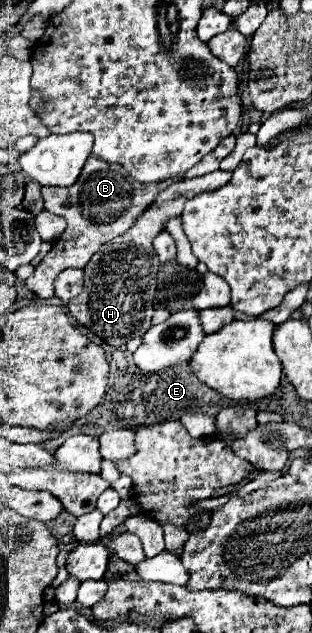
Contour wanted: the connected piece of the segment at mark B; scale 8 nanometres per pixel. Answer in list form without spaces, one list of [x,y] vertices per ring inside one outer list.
[[[90,156],[78,182],[68,188],[42,188],[44,208],[48,212],[60,214],[68,220],[68,226],[60,240],[52,244],[52,250],[36,266],[36,272],[26,280],[28,290],[40,298],[48,300],[54,296],[54,278],[64,268],[84,268],[94,252],[108,240],[124,234],[134,220],[154,202],[156,194],[170,186],[172,180],[162,180],[154,184],[136,182],[120,164],[108,164],[96,156]]]

